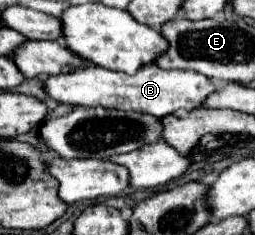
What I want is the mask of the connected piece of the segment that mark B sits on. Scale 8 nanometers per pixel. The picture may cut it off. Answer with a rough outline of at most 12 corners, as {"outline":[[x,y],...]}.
{"outline":[[97,65],[43,77],[59,103],[165,117],[217,87],[197,71]]}

